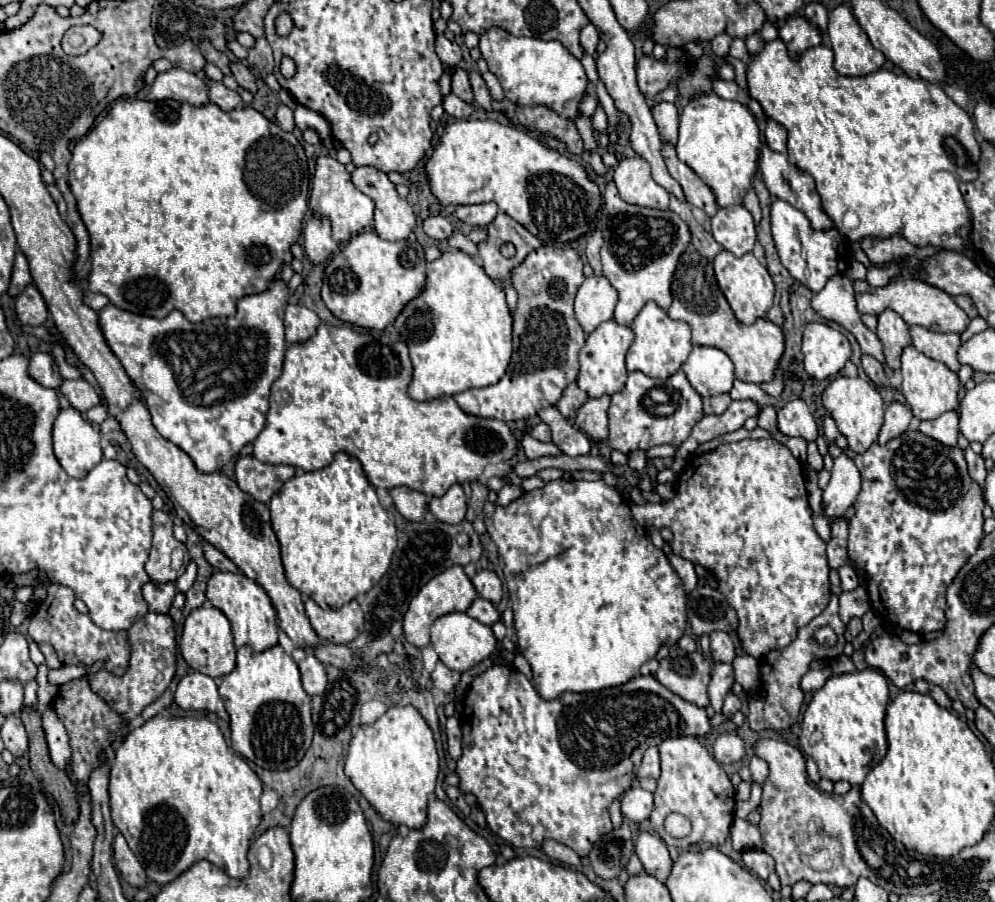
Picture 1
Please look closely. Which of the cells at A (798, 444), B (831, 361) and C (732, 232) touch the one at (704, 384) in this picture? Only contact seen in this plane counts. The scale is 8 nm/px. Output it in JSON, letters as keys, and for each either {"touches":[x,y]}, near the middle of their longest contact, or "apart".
{"A":"apart","B":"apart","C":"apart"}

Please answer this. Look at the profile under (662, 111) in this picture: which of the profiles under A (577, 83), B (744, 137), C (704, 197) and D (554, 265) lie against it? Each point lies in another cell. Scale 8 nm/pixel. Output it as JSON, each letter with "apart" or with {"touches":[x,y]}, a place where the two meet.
{"A":"apart","B":{"touches":[678,129]},"C":{"touches":[669,142]},"D":"apart"}

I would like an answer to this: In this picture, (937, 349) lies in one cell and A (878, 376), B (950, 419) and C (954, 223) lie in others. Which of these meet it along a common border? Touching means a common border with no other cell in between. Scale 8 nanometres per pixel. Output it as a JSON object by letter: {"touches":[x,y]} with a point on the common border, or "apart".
{"A":"apart","B":"apart","C":"apart"}

